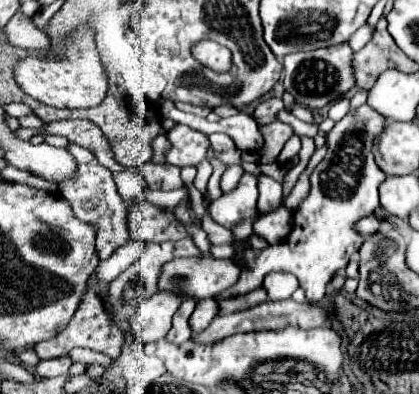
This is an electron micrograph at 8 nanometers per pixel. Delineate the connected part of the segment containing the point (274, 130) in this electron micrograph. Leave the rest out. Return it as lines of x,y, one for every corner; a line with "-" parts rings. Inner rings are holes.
273,121
269,125
261,125
259,127
261,135
263,135
263,147
255,149
255,153
259,155
257,163
259,165
267,165
267,163
277,163
277,157
285,145
285,141
293,135
293,129
281,121

